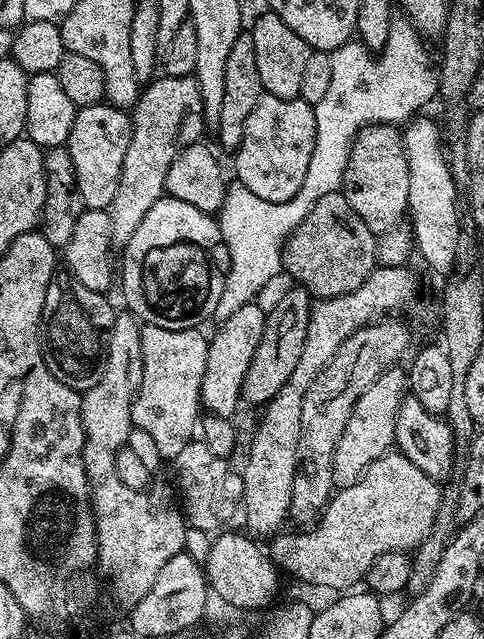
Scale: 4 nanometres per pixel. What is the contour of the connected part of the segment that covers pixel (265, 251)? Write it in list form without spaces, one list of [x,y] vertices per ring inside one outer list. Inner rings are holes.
[[[404,16],[394,17],[391,24],[391,32],[387,36],[387,44],[374,56],[360,40],[344,42],[337,50],[329,54],[331,60],[331,85],[327,88],[323,100],[313,107],[315,112],[315,152],[311,152],[311,164],[307,164],[307,176],[303,176],[303,184],[295,196],[286,202],[268,202],[259,200],[251,188],[236,180],[230,181],[225,187],[225,199],[219,211],[219,225],[221,227],[221,241],[224,253],[229,254],[229,266],[225,276],[223,296],[219,296],[219,304],[215,304],[213,318],[218,323],[227,320],[243,304],[254,301],[257,293],[272,280],[278,273],[282,273],[281,251],[285,248],[285,241],[289,239],[289,233],[299,225],[319,204],[322,196],[338,193],[342,189],[345,180],[347,160],[351,156],[351,148],[355,136],[365,126],[374,126],[380,122],[401,124],[411,118],[416,112],[421,112],[432,98],[439,94],[439,70],[429,59],[429,50],[424,46],[423,35],[420,30],[414,28],[412,21]]]

